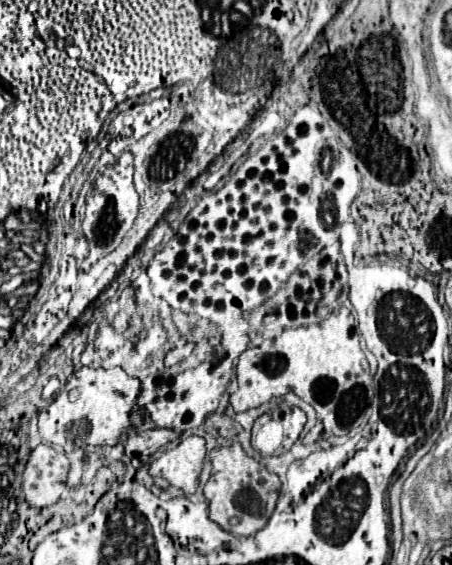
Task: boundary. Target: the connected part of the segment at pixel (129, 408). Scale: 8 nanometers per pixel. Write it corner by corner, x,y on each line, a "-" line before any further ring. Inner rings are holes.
83,367
81,371
73,373
73,377
65,383
65,387
59,391
59,397
55,397
55,401
45,407
39,413
39,431
43,441
61,445
65,449
73,449
73,445
83,447
83,445
111,445
115,447
119,443
119,437
123,431
127,429
137,429
139,425
143,425
143,409
139,409
139,399
141,395
141,381
139,379
131,379
123,369
115,367
115,369
91,369
91,367

